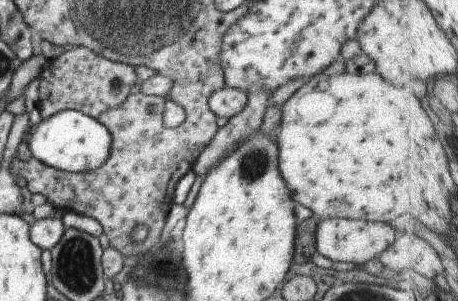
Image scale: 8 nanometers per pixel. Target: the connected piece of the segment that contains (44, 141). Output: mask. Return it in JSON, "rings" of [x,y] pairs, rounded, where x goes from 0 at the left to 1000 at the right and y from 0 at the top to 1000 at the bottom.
{"rings":[[[138,365],[116,379],[109,392],[90,399],[81,415],[68,415],[55,445],[68,445],[63,455],[63,485],[72,522],[85,535],[144,571],[194,571],[221,555],[240,522],[245,495],[242,439],[212,395],[203,395],[168,365]]]}

